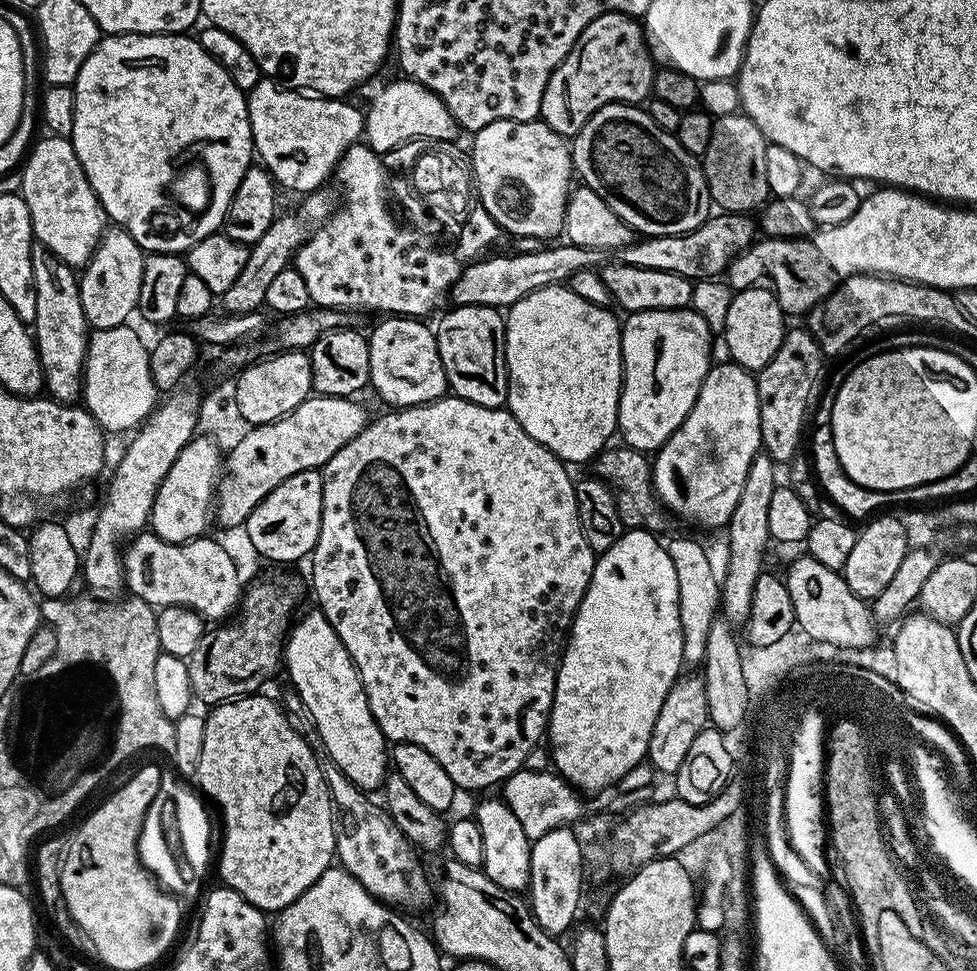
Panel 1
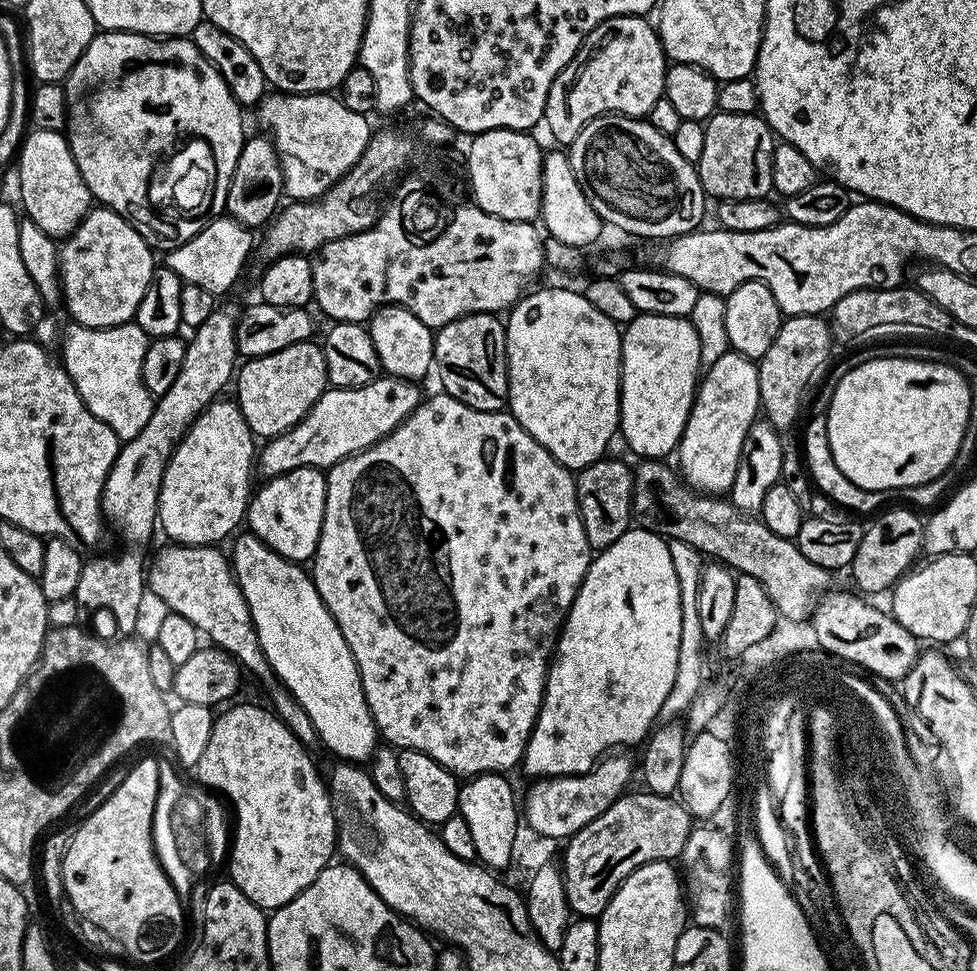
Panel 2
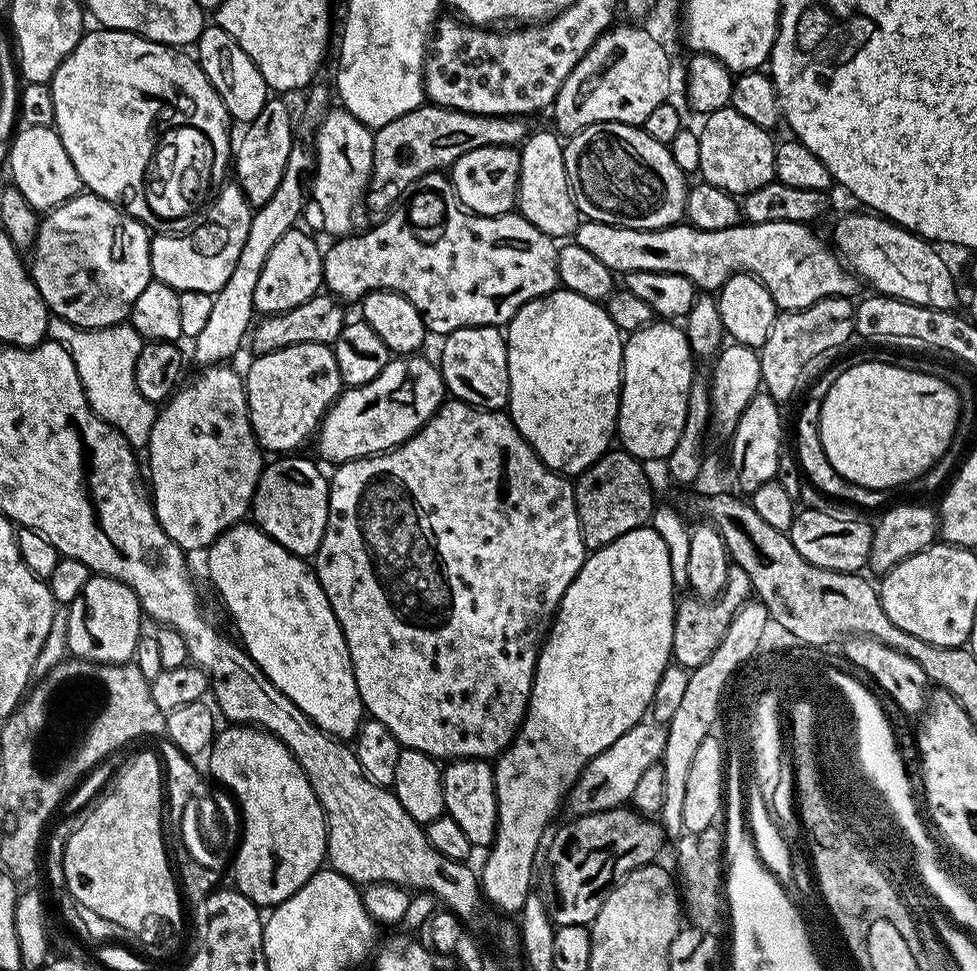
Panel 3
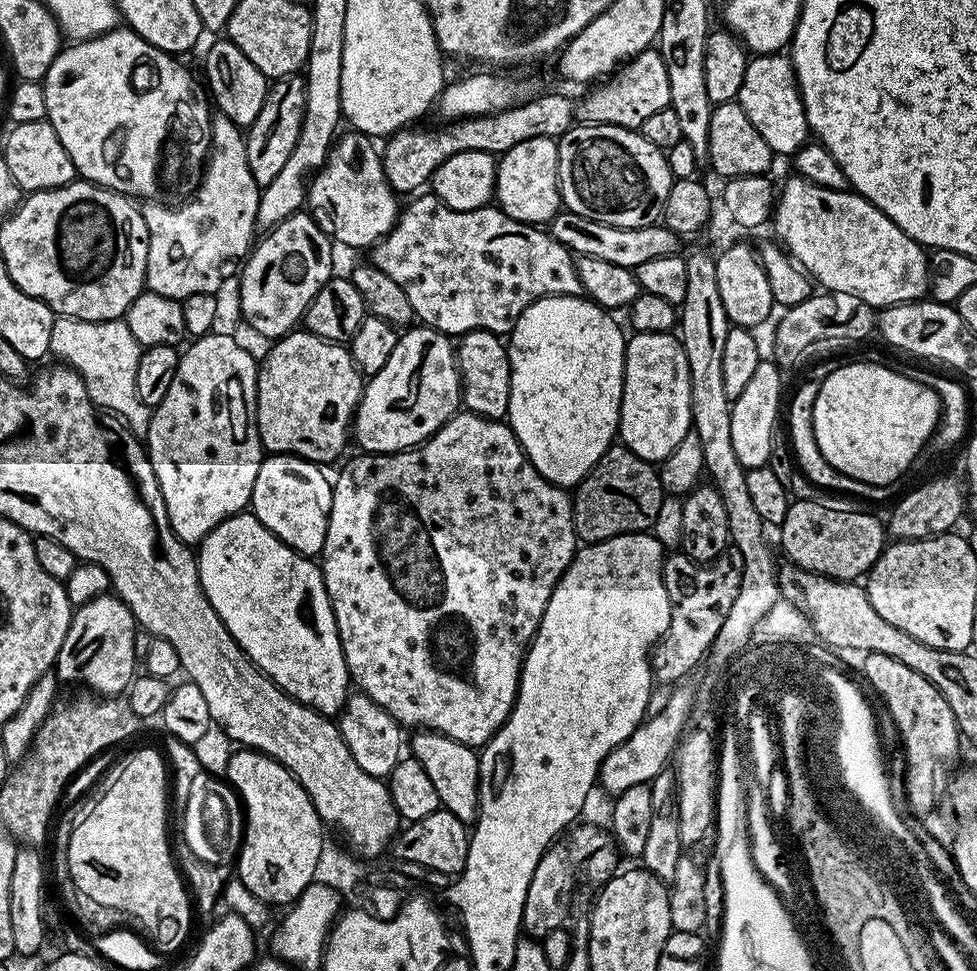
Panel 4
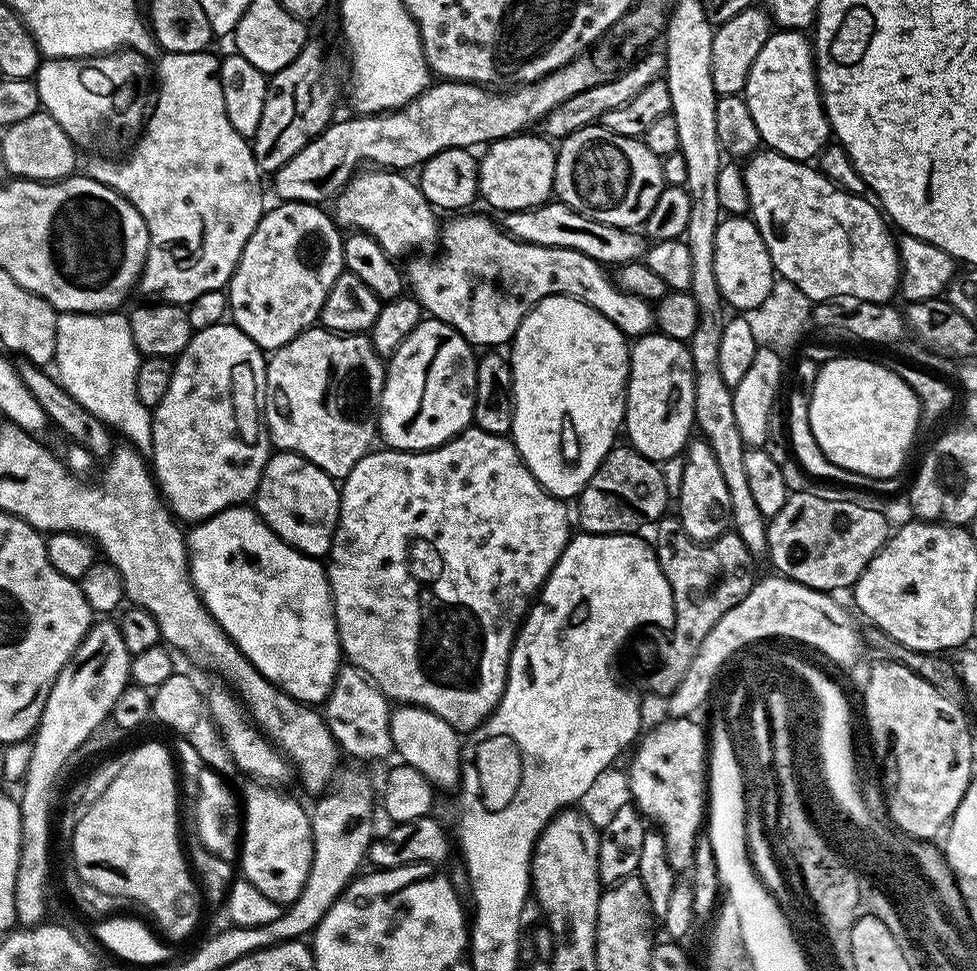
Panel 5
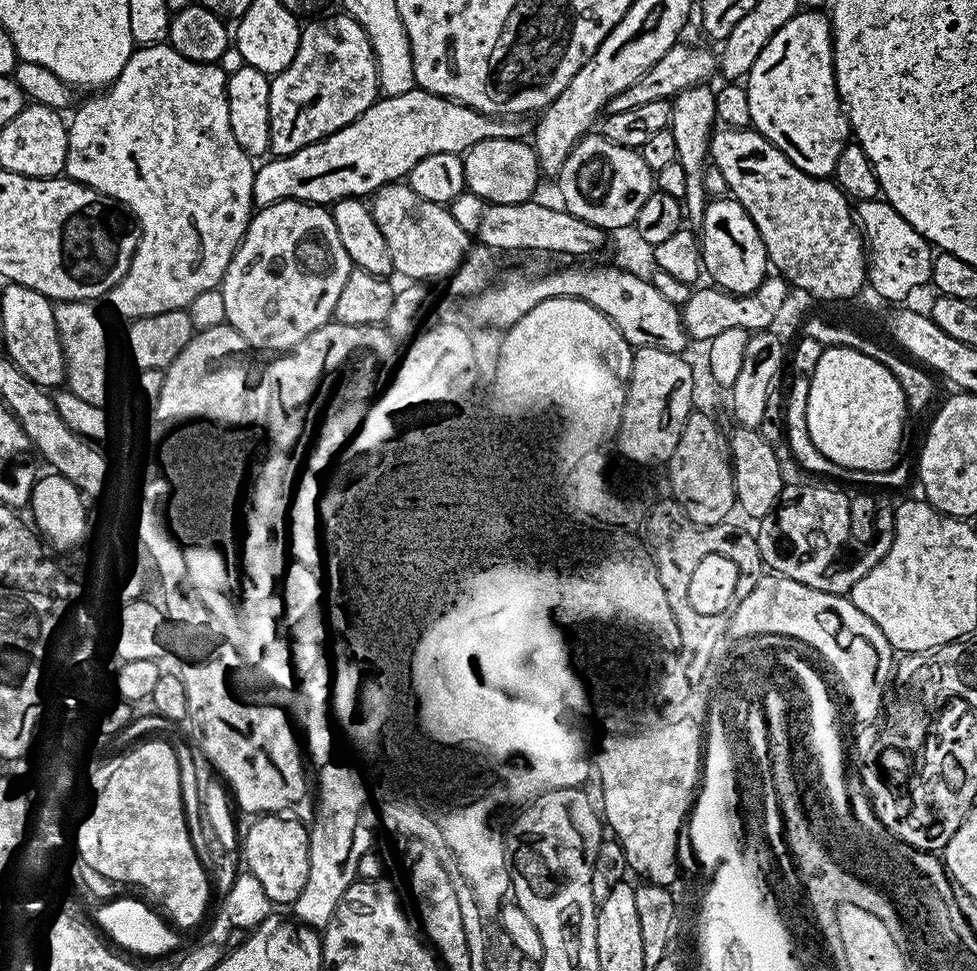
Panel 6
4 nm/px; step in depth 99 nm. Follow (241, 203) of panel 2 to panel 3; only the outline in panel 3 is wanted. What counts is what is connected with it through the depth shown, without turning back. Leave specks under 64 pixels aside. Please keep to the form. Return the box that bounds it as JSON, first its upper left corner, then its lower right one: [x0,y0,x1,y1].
[234,99,294,206]

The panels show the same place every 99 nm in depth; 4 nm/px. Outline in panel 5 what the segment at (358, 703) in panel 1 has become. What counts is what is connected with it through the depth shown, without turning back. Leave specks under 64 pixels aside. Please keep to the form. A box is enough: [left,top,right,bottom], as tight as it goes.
[186,506,342,706]

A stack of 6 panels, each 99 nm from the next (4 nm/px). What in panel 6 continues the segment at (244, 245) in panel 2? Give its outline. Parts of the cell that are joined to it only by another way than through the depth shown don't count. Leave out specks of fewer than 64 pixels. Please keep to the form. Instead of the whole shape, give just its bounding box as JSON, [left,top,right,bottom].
[63,43,256,322]

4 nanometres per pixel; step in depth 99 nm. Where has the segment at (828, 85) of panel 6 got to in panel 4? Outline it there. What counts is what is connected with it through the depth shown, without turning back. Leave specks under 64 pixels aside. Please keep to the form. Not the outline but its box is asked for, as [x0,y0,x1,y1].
[738,54,810,157]

